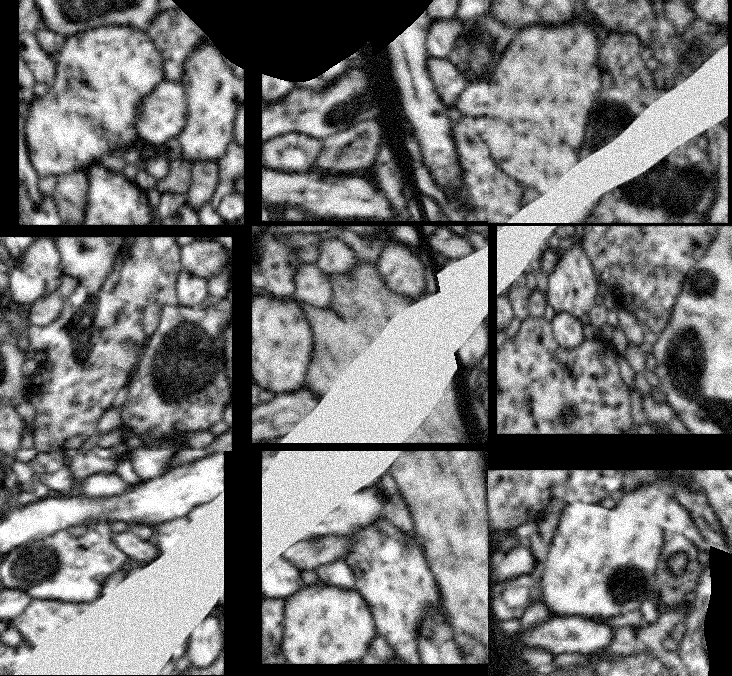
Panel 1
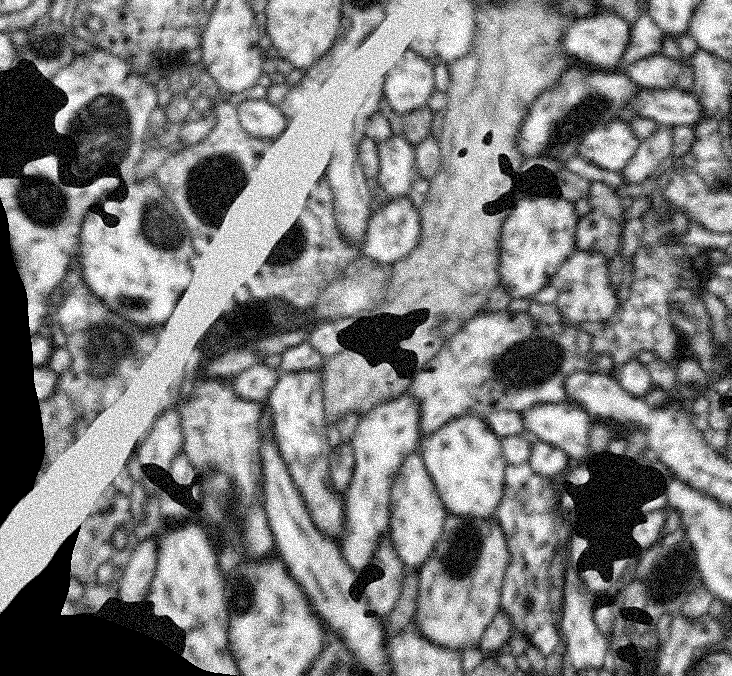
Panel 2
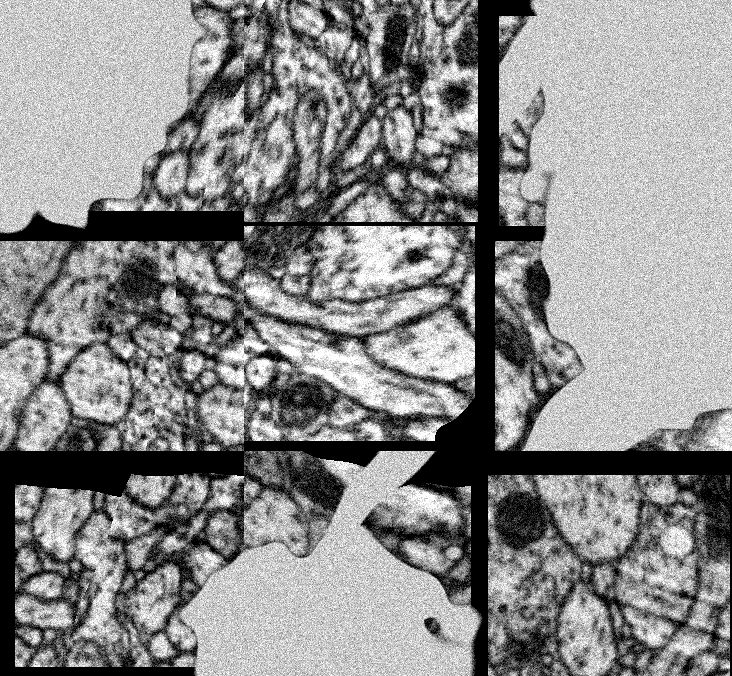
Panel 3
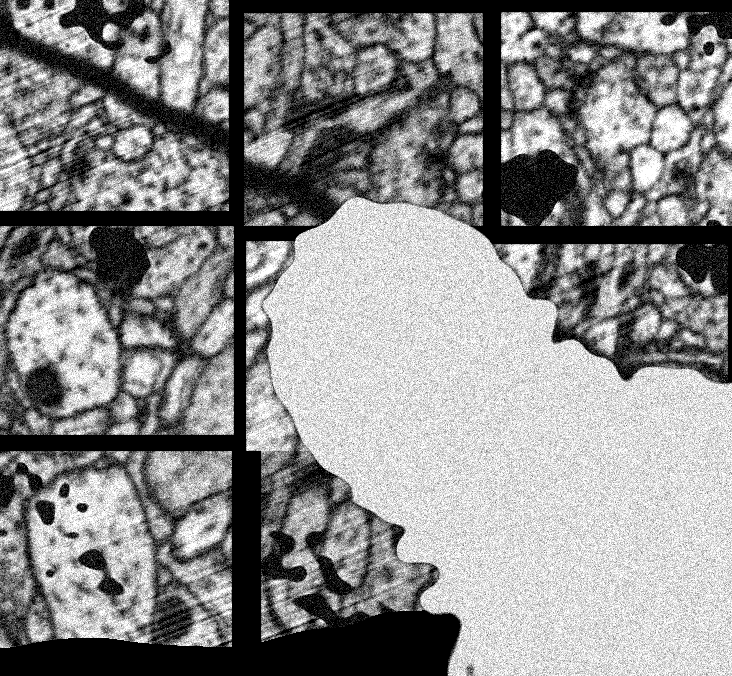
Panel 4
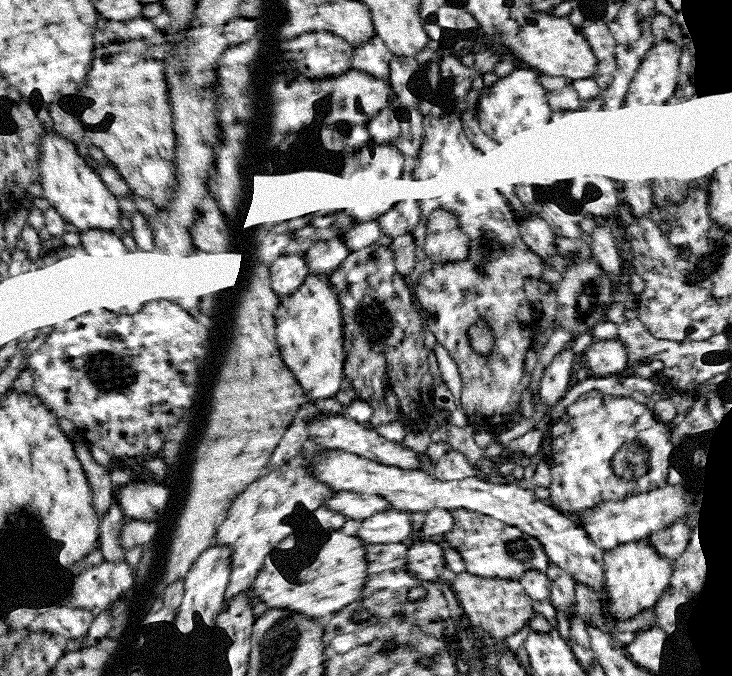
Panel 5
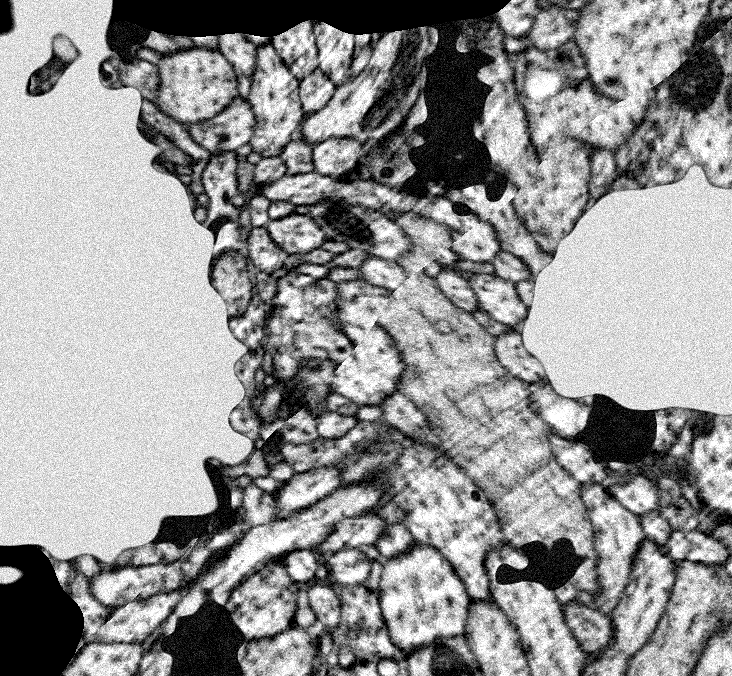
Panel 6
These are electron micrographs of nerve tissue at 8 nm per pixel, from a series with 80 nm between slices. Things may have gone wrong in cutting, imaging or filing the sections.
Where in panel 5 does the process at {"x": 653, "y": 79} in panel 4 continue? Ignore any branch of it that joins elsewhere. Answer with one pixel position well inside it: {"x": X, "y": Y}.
{"x": 563, "y": 97}

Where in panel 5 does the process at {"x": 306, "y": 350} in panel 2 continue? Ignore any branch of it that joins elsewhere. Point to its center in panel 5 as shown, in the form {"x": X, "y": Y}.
{"x": 148, "y": 502}

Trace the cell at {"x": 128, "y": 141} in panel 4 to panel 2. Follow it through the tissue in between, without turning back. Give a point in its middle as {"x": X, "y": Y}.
{"x": 262, "y": 120}

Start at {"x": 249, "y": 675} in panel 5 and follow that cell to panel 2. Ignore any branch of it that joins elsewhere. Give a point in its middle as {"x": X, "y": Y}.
{"x": 461, "y": 594}

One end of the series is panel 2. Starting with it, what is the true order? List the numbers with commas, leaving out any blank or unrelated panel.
2, 3, 6, 5, 1, 4

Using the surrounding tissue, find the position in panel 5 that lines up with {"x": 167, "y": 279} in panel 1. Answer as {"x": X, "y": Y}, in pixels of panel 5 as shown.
{"x": 426, "y": 204}

